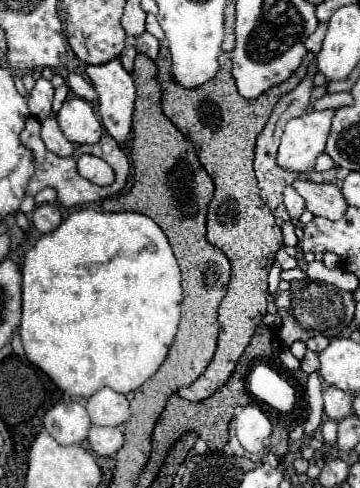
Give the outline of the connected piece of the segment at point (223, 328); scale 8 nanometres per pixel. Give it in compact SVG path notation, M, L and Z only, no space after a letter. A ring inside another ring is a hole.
M307 52L297 73L253 101L247 101L237 93L235 79L231 75L231 59L227 53L219 55L219 71L205 85L185 89L172 81L175 85L167 85L167 91L163 95L163 113L195 145L201 165L215 183L215 195L209 203L207 213L207 241L219 247L229 257L233 269L227 295L219 305L217 353L205 373L193 385L177 391L183 399L203 401L219 391L231 377L257 325L267 315L267 275L271 265L275 263L279 247L283 245L283 235L269 207L259 197L259 187L253 173L253 149L255 139L263 131L275 103L281 99L281 95L293 91L299 85L315 56L314 53Z

